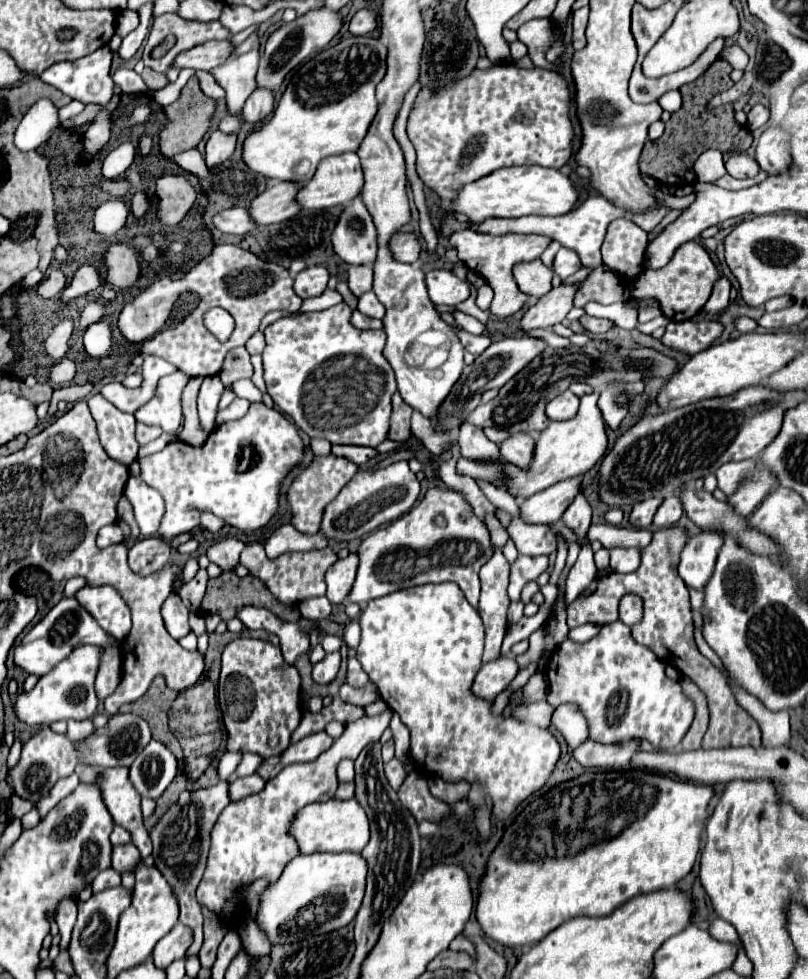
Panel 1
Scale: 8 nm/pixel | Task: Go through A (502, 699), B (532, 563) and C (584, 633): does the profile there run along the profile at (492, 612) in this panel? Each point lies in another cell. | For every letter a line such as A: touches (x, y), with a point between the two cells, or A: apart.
A: apart
B: touches (507, 585)
C: apart

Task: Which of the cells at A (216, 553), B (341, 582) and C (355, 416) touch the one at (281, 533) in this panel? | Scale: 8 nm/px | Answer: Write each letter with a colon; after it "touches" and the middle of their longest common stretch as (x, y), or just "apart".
A: apart
B: apart
C: apart

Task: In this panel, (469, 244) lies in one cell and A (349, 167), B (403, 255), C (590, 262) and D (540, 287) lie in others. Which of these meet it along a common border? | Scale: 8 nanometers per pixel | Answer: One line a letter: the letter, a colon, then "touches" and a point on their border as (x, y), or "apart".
A: apart
B: apart
C: touches (510, 232)
D: touches (515, 278)

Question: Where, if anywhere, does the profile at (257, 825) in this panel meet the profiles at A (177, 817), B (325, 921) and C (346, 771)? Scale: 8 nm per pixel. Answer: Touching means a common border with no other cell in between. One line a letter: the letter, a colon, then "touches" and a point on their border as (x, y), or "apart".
A: touches (208, 853)
B: touches (284, 866)
C: touches (338, 765)

